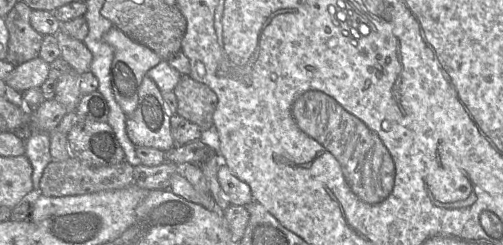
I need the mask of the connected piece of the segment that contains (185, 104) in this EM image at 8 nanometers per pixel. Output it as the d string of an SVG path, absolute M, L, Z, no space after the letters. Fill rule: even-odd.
M182 75L174 93L177 114L196 124L201 132L210 132L214 126L213 114L218 100L214 91L190 75Z

